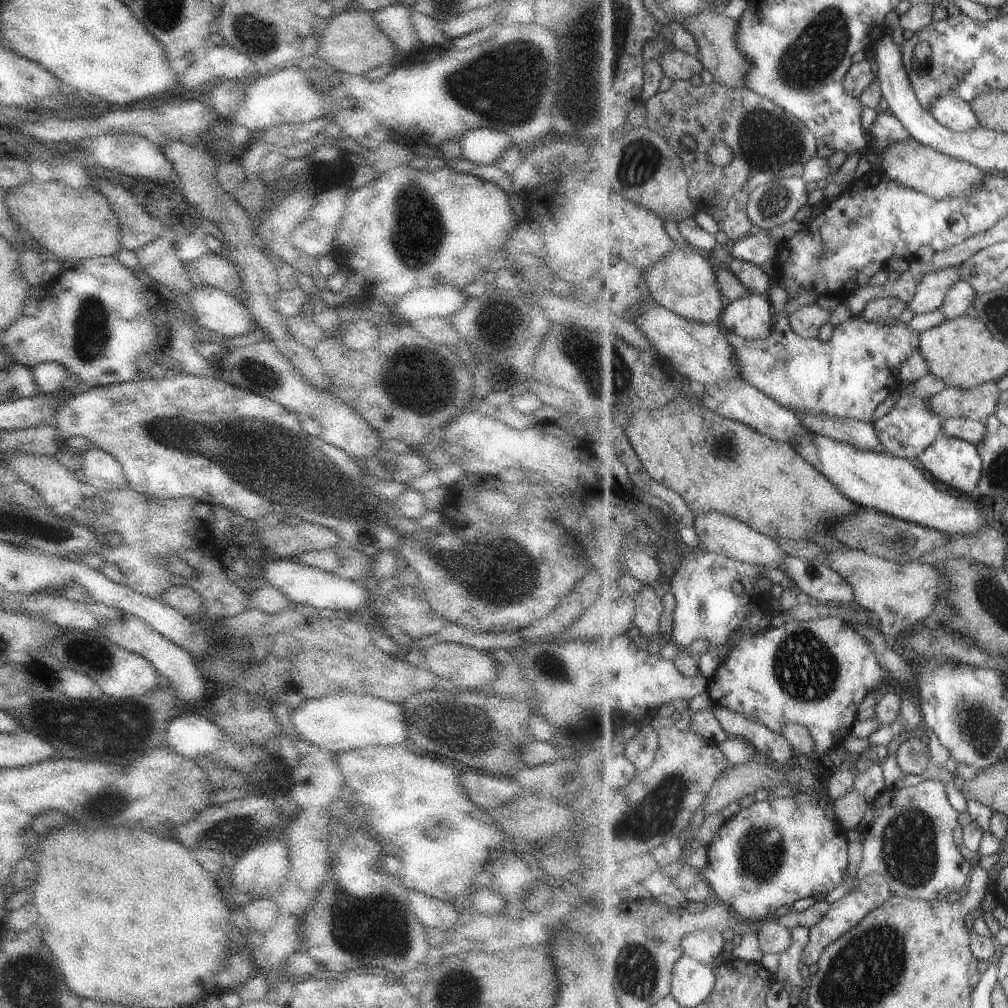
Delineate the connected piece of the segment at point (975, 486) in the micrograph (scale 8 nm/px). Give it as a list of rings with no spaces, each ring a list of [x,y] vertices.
[[[942,434],[919,461],[937,481],[977,495],[984,472],[983,455],[975,443]]]

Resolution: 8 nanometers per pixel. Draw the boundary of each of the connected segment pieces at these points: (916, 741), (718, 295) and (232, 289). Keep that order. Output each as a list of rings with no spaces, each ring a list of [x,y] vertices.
[[[920,738],[908,739],[896,756],[900,769],[910,775],[922,774],[933,763],[931,747]]]
[[[677,248],[657,266],[646,271],[654,300],[675,314],[698,323],[718,323],[724,311],[724,294],[718,286],[717,270],[712,262],[692,248]]]
[[[209,254],[186,262],[190,281],[198,289],[215,287],[230,295],[242,295],[243,283],[239,268],[229,256]]]

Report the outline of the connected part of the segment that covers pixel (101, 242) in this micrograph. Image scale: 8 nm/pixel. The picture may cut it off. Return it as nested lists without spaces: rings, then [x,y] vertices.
[[[38,182],[25,183],[8,191],[5,199],[5,206],[12,220],[30,232],[29,237],[35,240],[36,245],[61,262],[66,258],[82,261],[95,257],[112,257],[120,253],[123,248],[122,228],[110,202],[99,190],[94,187],[72,188],[64,182],[52,182],[48,186],[44,188]]]

